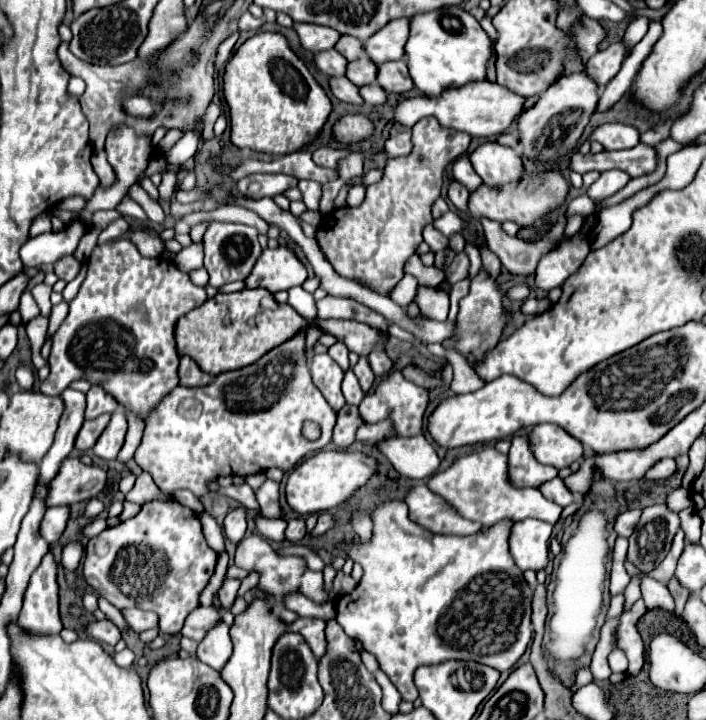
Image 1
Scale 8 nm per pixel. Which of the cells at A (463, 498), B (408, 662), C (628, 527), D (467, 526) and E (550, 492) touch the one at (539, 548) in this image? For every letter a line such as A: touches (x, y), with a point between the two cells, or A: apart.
A: touches (535, 518)
B: touches (510, 553)
C: apart
D: apart
E: apart

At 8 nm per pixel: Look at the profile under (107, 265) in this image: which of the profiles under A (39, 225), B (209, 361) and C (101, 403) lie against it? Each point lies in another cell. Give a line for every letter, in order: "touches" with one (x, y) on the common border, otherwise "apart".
A: apart
B: touches (176, 325)
C: touches (108, 392)

